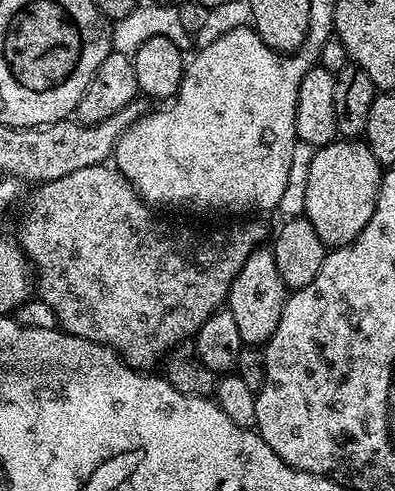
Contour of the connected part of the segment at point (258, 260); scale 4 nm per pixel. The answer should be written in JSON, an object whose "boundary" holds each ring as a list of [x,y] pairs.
{"boundary":[[[262,246],[243,262],[239,274],[235,274],[235,282],[231,282],[231,290],[227,301],[227,311],[235,323],[239,325],[239,338],[245,346],[263,346],[275,334],[275,326],[279,326],[279,317],[283,314],[287,289],[283,278],[279,278],[279,269],[275,266],[272,247]]]}

